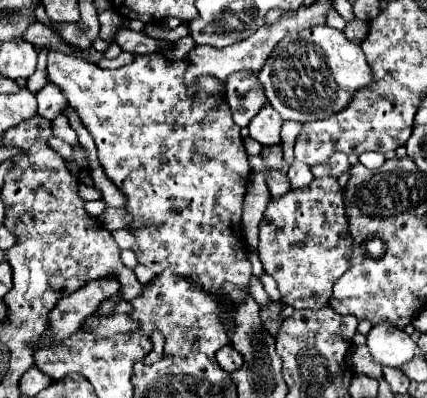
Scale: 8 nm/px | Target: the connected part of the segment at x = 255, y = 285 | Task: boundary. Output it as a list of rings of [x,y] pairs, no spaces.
[[[251,276],[251,282],[249,282],[249,290],[251,290],[251,296],[259,302],[259,306],[265,306],[265,302],[269,300],[269,296],[267,296],[267,292],[263,290],[263,284],[259,282],[259,278],[257,276]]]

